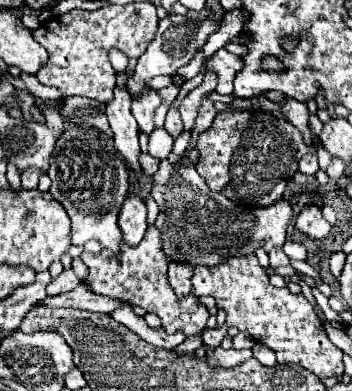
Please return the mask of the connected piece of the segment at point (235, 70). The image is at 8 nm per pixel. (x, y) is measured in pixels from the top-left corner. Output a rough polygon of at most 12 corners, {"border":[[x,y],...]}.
{"border":[[215,52],[207,62],[219,74],[217,92],[233,94],[233,80],[243,58]]}

